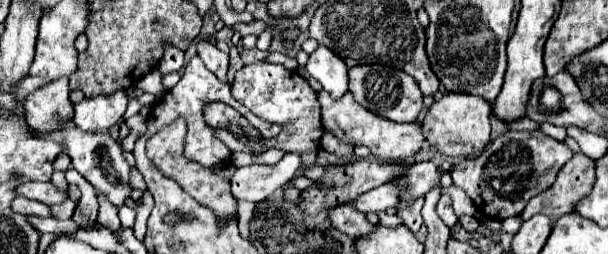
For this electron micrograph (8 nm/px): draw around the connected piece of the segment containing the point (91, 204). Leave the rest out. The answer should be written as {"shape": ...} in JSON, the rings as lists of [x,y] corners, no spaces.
{"shape":[[[74,168],[65,172],[68,183],[74,183],[81,191],[81,199],[77,203],[72,220],[76,229],[82,228],[87,222],[95,222],[98,215],[99,205],[93,186],[89,184]]]}

